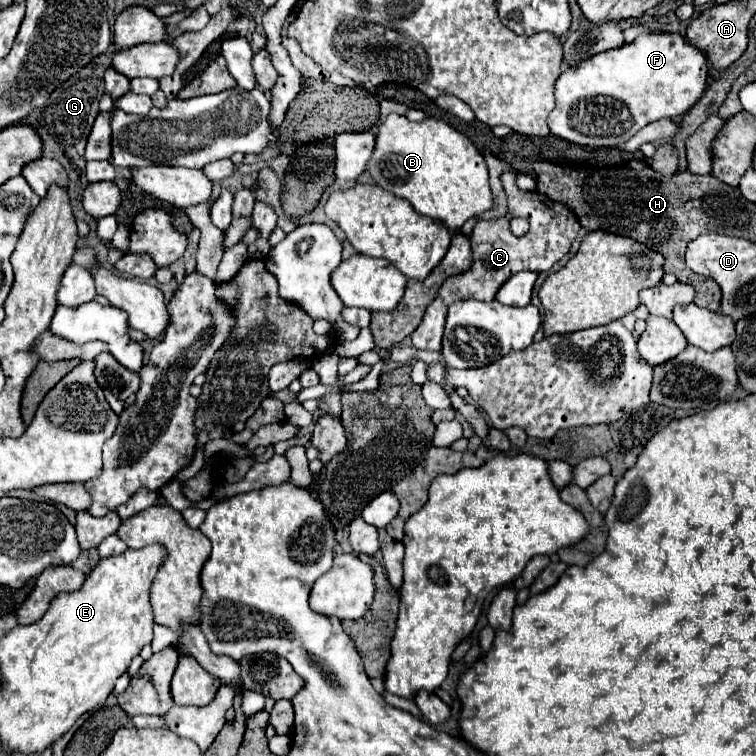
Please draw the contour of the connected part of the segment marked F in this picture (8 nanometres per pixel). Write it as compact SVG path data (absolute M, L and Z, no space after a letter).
M643 34L631 44L595 54L555 82L555 108L547 124L551 134L579 146L617 146L621 148L635 132L661 118L677 118L697 104L707 82L707 58L679 34Z

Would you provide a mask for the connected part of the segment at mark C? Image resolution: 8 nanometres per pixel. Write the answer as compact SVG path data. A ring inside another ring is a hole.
M505 170L501 176L509 212L505 218L499 220L479 220L471 234L471 250L473 250L473 264L467 272L457 274L453 278L447 278L441 286L437 298L429 304L423 322L413 332L413 346L417 348L429 348L429 350L441 350L441 338L443 338L443 324L447 318L447 308L457 300L467 298L479 298L479 300L493 300L499 292L501 284L505 284L513 274L531 270L531 272L547 272L555 262L559 262L571 248L573 240L579 234L579 222L573 212L567 212L563 204L557 204L549 200L547 196L541 196L539 192L523 192L515 184L515 170ZM511 218L527 218L531 228L525 236L517 238L509 230Z

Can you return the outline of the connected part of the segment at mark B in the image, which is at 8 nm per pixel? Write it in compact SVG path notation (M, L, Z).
M389 114L387 120L377 130L377 142L367 170L381 188L399 198L409 200L411 206L423 216L445 222L445 226L455 230L459 230L471 216L477 216L493 206L485 156L475 148L475 144L465 134L437 118L409 122L405 116Z

